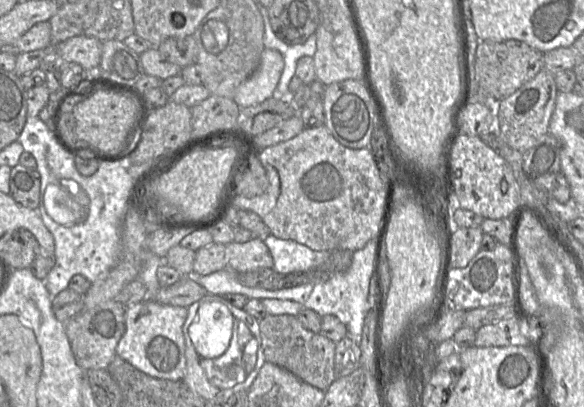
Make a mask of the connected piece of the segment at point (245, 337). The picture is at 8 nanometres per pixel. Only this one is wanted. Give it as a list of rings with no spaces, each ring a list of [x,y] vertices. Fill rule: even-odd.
[[[234,319],[232,337],[226,351],[217,358],[200,358],[200,365],[214,387],[229,390],[247,378],[256,360],[257,342],[247,326]]]

